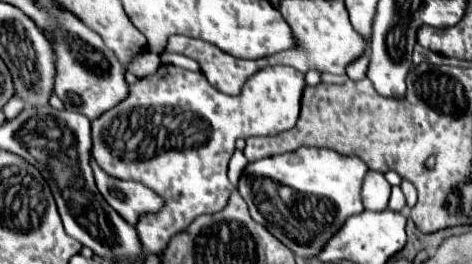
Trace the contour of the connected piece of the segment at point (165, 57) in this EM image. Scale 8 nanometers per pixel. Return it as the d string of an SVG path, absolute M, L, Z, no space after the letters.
M163 51L159 55L161 63L167 63L167 65L175 65L175 67L181 67L181 69L191 69L191 71L199 71L199 65L197 61L189 59L189 57L183 57L183 55L177 55L177 53L169 53L169 51Z

